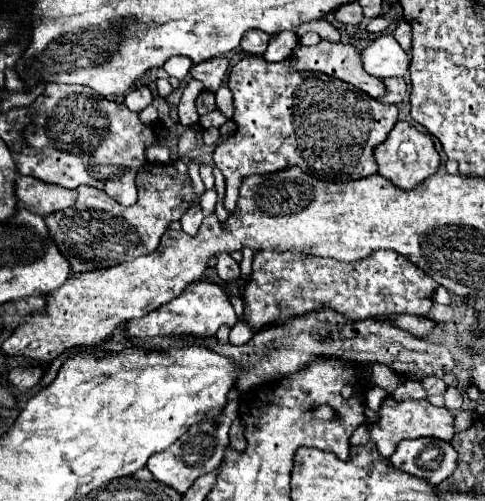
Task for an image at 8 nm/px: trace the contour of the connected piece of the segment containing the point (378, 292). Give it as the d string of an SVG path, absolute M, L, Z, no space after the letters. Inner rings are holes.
M266 249L266 253L254 255L252 277L242 291L246 303L244 319L252 327L262 329L270 323L280 323L284 315L306 315L324 307L336 309L354 321L400 313L424 315L432 307L436 287L438 283L430 275L389 249L376 250L363 260L345 264L328 257L300 257L300 253L274 253Z

